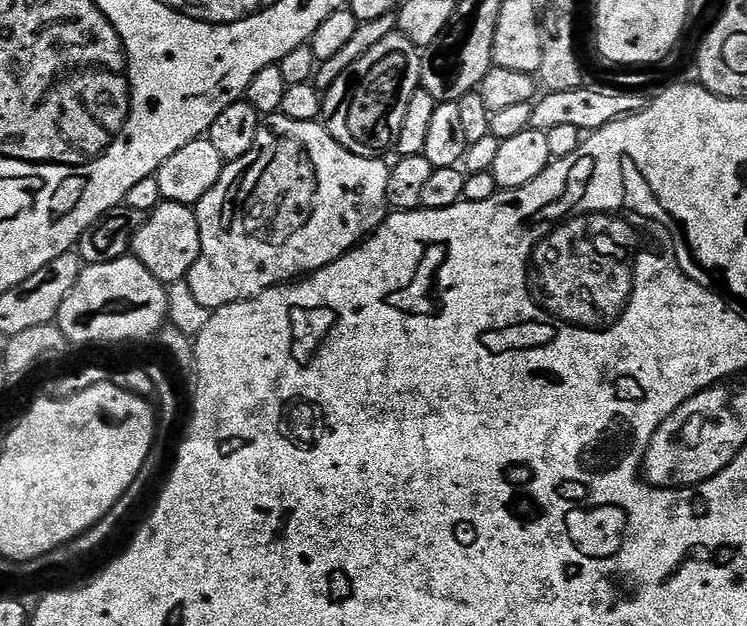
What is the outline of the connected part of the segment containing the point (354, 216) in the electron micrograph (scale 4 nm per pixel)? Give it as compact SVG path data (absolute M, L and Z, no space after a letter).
M282 114L265 115L254 146L246 154L242 154L242 158L227 161L218 182L194 206L198 230L200 231L200 253L186 277L190 290L194 290L194 298L198 298L198 302L202 302L202 306L215 310L239 300L248 300L252 296L262 294L267 288L274 288L285 282L303 278L318 271L319 268L332 264L339 256L345 256L361 240L373 235L376 229L384 223L385 216L389 215L390 209L386 194L389 171L390 169L380 158L359 156L343 148L328 133L323 123L314 120L298 122L294 118L286 118Z

